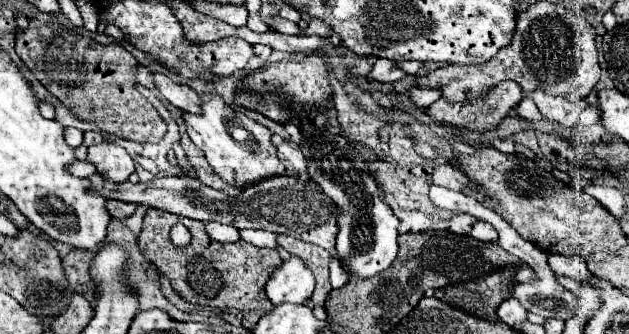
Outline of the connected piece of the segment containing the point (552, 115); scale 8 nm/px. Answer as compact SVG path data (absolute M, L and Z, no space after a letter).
M542 89L528 93L528 97L536 103L538 111L544 115L544 119L548 119L552 123L560 123L564 127L574 127L578 123L578 115L586 109L584 101L570 103L564 97L550 97Z

